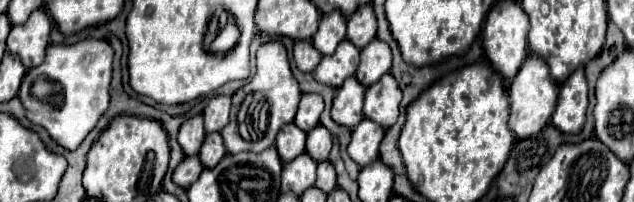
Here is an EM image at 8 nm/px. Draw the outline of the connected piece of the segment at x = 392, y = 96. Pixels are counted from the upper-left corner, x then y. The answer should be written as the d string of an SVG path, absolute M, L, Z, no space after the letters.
M385 74L379 82L375 82L375 86L367 88L363 112L373 122L379 122L383 128L389 128L397 122L399 102L401 90L397 86L397 80L391 74Z

